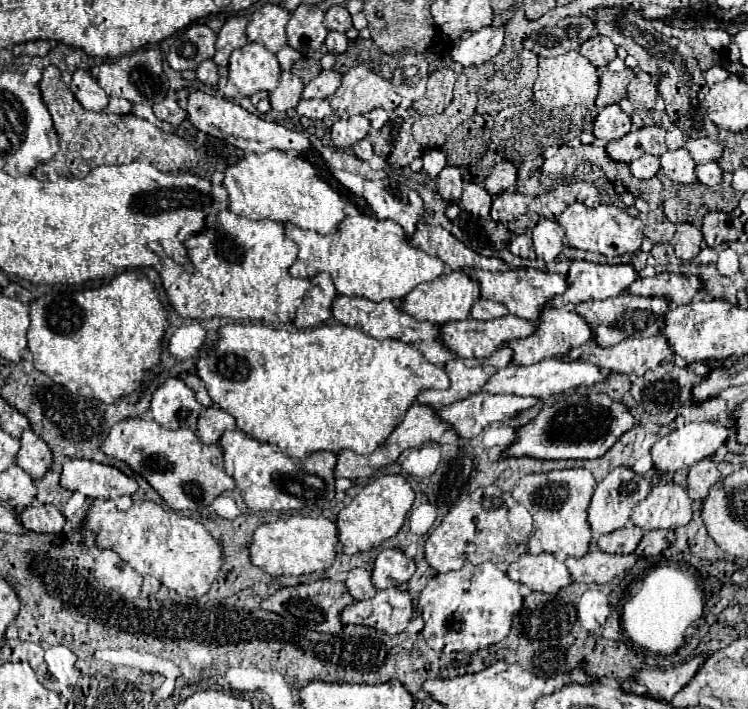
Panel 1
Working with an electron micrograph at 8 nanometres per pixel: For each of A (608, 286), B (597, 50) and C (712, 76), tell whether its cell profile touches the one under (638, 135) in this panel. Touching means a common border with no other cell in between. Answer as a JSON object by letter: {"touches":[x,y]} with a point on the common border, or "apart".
{"A":"apart","B":"apart","C":"apart"}

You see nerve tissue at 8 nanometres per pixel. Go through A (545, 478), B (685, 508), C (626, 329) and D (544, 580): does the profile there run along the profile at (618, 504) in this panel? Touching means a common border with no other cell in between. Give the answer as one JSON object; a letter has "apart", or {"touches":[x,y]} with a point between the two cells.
{"A":{"touches":[586,514]},"B":{"touches":[640,501]},"C":"apart","D":"apart"}

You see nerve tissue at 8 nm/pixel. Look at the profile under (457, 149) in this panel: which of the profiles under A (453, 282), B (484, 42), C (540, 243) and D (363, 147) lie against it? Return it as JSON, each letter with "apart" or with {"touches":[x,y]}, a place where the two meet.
{"A":"apart","B":"apart","C":"apart","D":"apart"}

